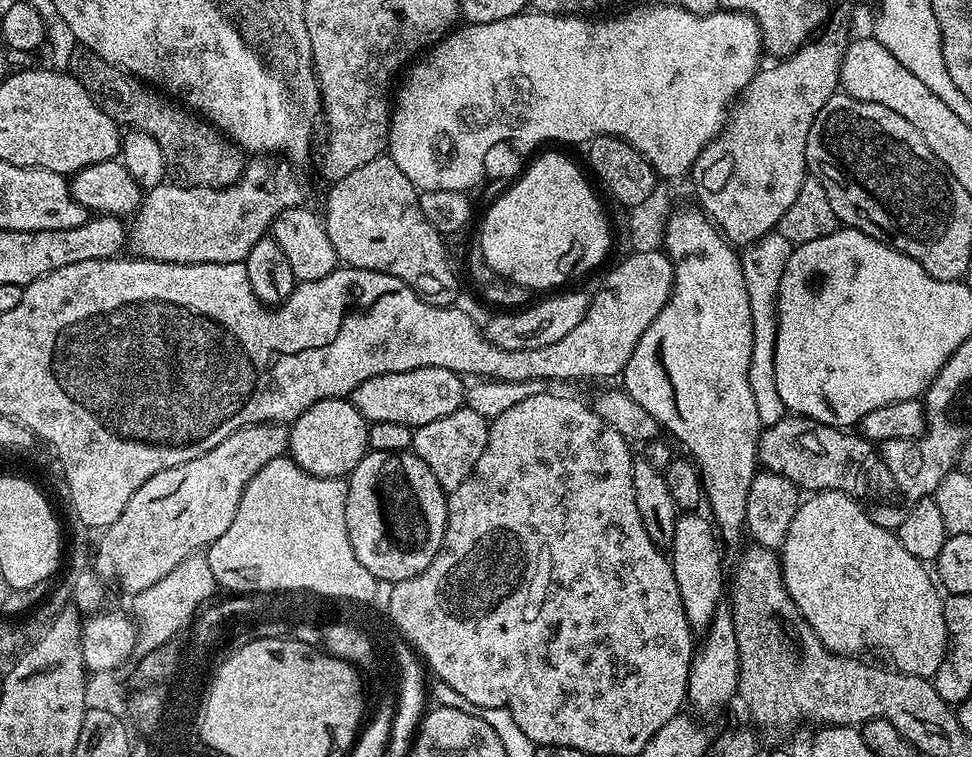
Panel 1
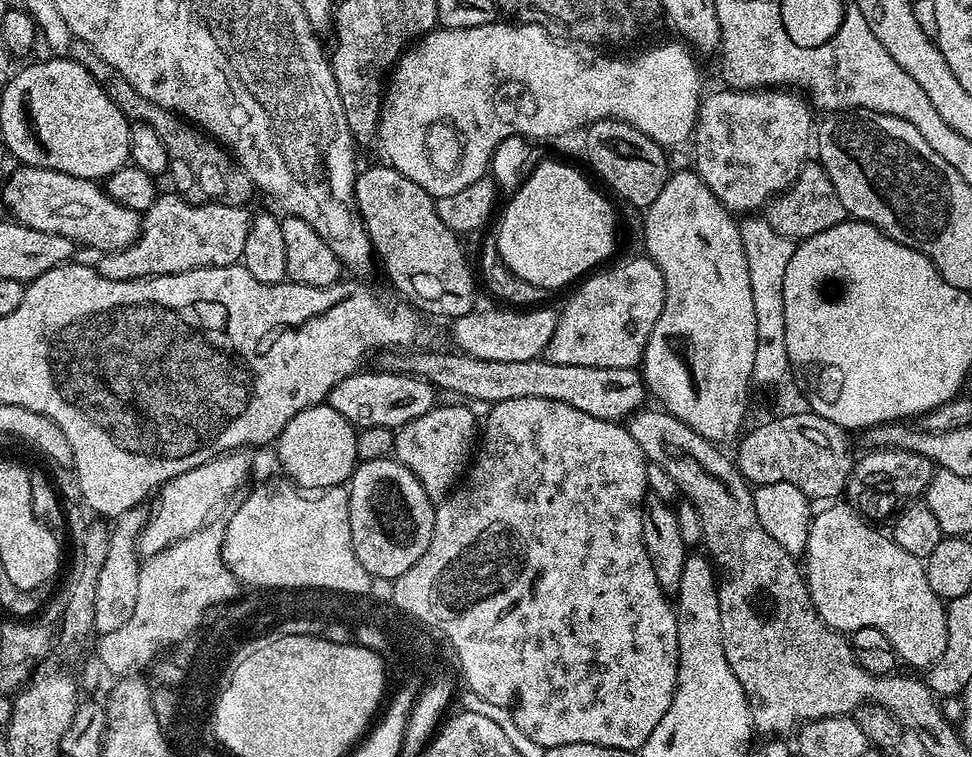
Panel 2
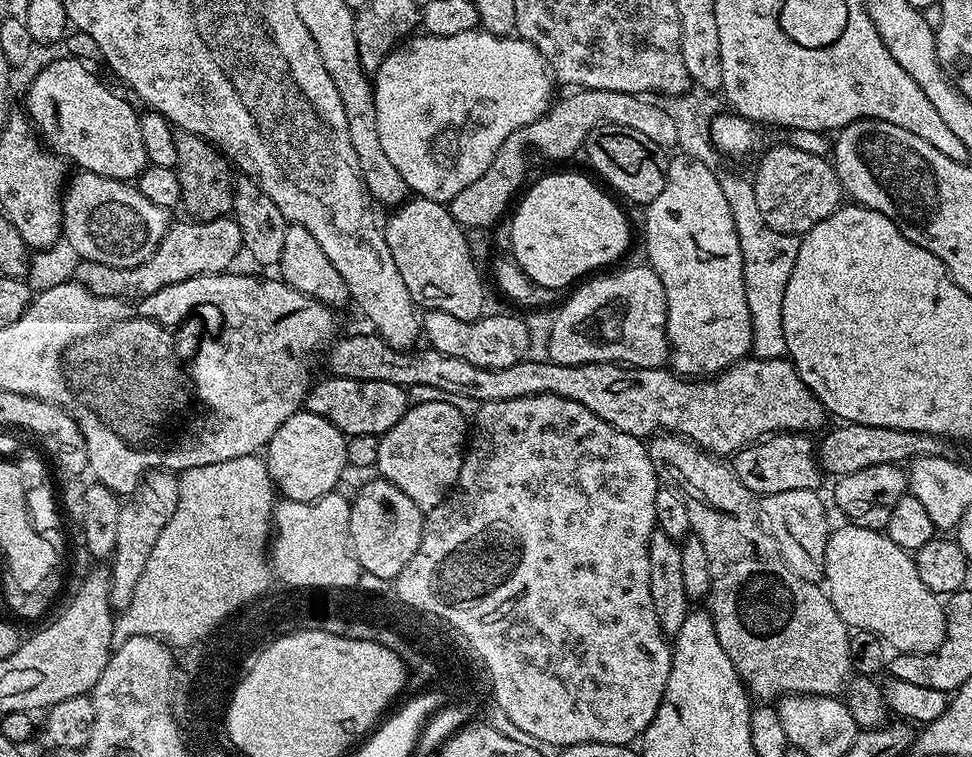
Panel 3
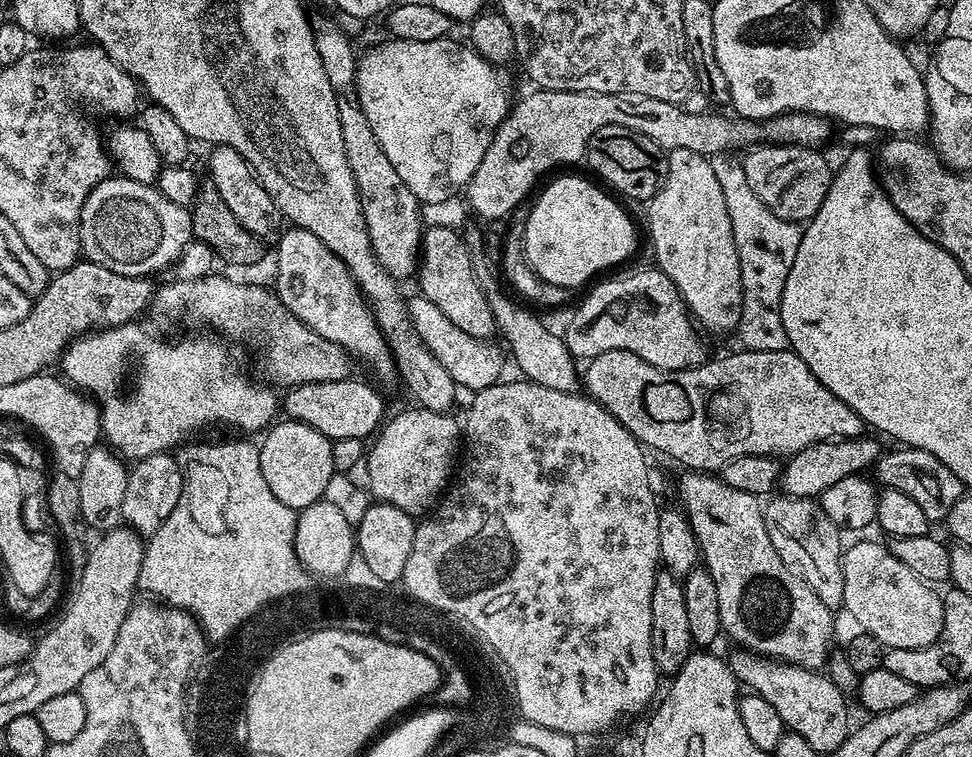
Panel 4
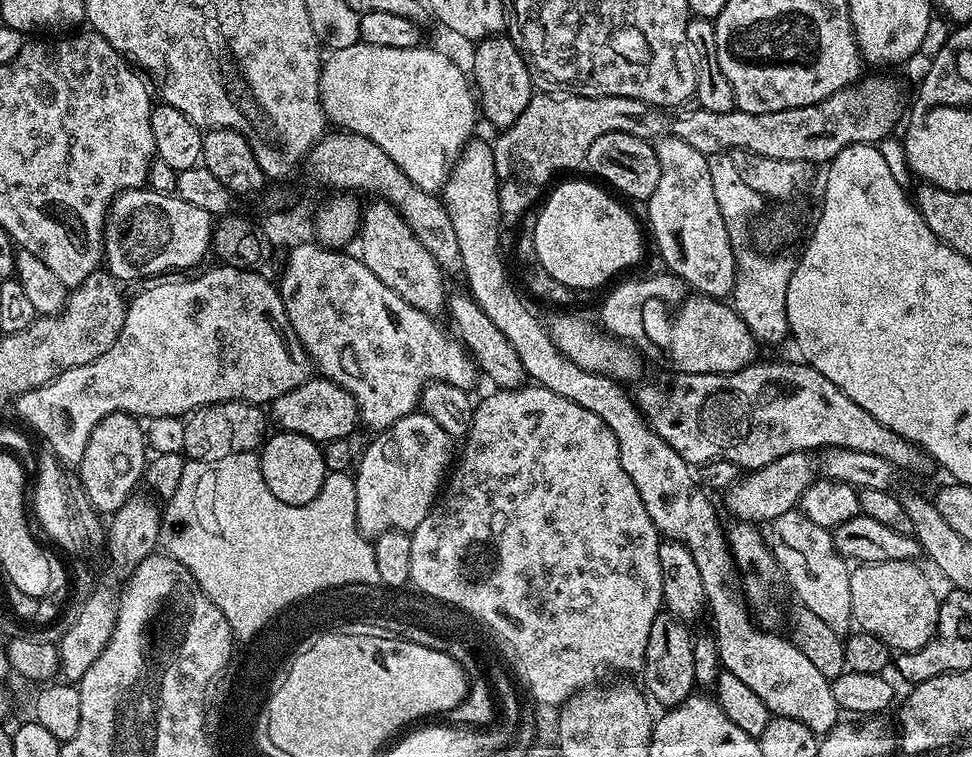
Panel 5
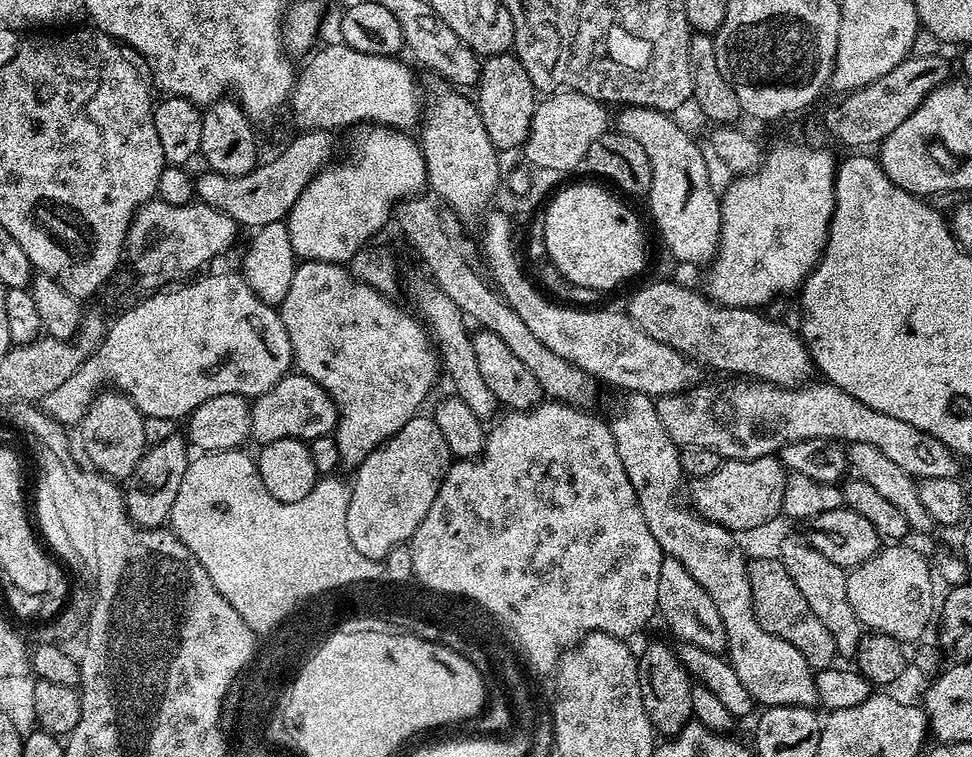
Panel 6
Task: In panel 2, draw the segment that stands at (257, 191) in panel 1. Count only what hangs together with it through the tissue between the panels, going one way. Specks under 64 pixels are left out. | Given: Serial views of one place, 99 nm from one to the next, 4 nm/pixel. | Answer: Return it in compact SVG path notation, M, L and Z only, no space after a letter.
M175 191L157 195L142 220L140 236L129 248L97 255L94 267L102 278L146 280L150 276L182 274L195 268L221 268L237 263L246 250L252 216L236 202L194 204Z

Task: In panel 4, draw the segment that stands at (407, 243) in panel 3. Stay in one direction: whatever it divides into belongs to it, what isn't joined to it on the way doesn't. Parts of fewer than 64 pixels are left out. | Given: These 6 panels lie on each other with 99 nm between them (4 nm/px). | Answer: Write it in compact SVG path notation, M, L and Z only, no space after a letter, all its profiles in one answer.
M425 227L424 239L420 249L419 295L425 296L458 330L466 330L479 340L492 340L497 335L496 319L490 310L490 302L476 277L476 268L472 264L473 249L468 247L467 239L459 236L452 228Z

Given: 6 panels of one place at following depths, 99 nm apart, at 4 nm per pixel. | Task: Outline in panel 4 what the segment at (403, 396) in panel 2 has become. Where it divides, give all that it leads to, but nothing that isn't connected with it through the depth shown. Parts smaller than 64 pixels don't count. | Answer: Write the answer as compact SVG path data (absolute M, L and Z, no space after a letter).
M349 378L338 382L310 382L291 389L287 393L288 397L285 400L283 397L282 400L283 411L284 408L288 411L285 412L287 419L302 422L306 426L318 430L318 434L322 434L331 441L341 440L342 438L358 438L359 440L367 441L381 427L382 421L385 419L384 400L380 397L378 389L371 388L370 385L363 384L362 381L356 379Z

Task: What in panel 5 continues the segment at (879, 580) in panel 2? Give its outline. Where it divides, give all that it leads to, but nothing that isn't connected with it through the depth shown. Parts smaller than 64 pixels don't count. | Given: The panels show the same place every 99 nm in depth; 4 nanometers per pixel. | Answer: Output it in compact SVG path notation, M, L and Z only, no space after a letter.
M907 560L861 564L851 569L853 621L859 631L876 635L897 653L916 652L936 635L940 600L920 566L919 563Z

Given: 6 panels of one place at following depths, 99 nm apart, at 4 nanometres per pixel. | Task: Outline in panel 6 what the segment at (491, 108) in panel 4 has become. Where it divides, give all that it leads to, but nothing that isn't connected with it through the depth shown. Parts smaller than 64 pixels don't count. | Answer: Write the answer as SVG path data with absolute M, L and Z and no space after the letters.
M343 43L317 47L307 60L308 65L299 69L290 97L292 116L301 129L337 130L346 124L367 123L397 130L417 127L422 116L422 92L416 89L415 74L400 58L362 54Z

